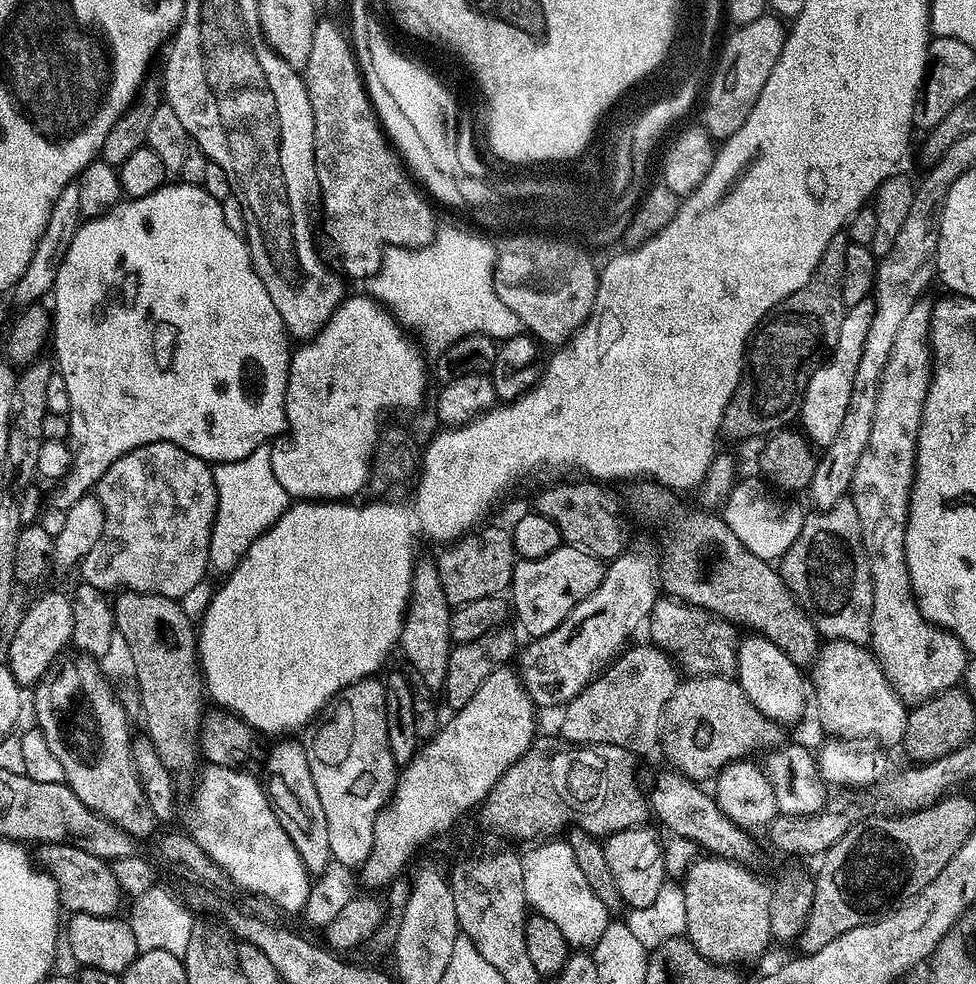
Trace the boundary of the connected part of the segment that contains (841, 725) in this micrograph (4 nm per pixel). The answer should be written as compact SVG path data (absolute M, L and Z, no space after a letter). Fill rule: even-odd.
M828 640L810 665L810 688L816 691L820 724L829 737L849 742L877 740L880 744L896 745L903 741L909 709L890 686L882 666L865 645Z

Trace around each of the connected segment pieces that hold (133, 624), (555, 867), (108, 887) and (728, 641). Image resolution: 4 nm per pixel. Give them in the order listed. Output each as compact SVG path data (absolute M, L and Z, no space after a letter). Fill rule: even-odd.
M153 592L119 593L120 597L112 600L112 613L116 619L119 639L130 646L130 658L134 658L136 675L134 683L140 694L140 712L144 716L144 728L150 742L158 752L158 758L165 763L171 773L188 772L196 764L198 756L198 733L202 723L200 699L205 699L202 676L198 671L198 632L194 627L193 617L186 614L180 600L171 600Z
M552 838L529 848L532 849L522 856L522 882L528 904L539 915L550 918L550 922L562 930L569 945L580 950L595 948L602 938L602 930L606 930L610 922L610 910L600 901L598 894L594 894L590 882L586 882L586 874L582 874L574 859L574 850L570 850L568 843L560 838Z
M63 842L45 843L40 856L43 867L51 872L60 889L60 903L69 913L88 912L90 915L112 918L120 908L122 889L118 878L112 873L112 864L98 858L73 844ZM69 908L69 910L68 910Z
M667 594L657 597L646 628L650 630L649 639L671 655L681 671L686 671L683 673L689 677L724 676L736 671L737 646L740 641L739 634L736 634L737 627L705 608Z

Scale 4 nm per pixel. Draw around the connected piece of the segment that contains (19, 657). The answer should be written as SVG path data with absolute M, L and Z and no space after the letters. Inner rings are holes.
M44 592L24 612L24 617L16 624L12 632L12 641L8 644L8 660L6 667L14 674L14 678L23 681L24 676L32 675L35 678L43 677L44 673L52 667L53 663L61 659L62 653L71 645L74 634L74 610L72 601L67 595L60 592Z

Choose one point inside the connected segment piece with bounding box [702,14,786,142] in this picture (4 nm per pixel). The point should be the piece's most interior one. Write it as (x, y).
(749, 54)

